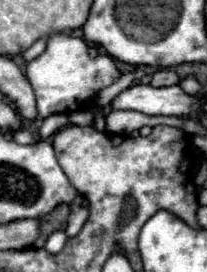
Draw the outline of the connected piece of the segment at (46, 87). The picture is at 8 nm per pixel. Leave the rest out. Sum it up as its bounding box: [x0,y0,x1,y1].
[26,34,120,118]

